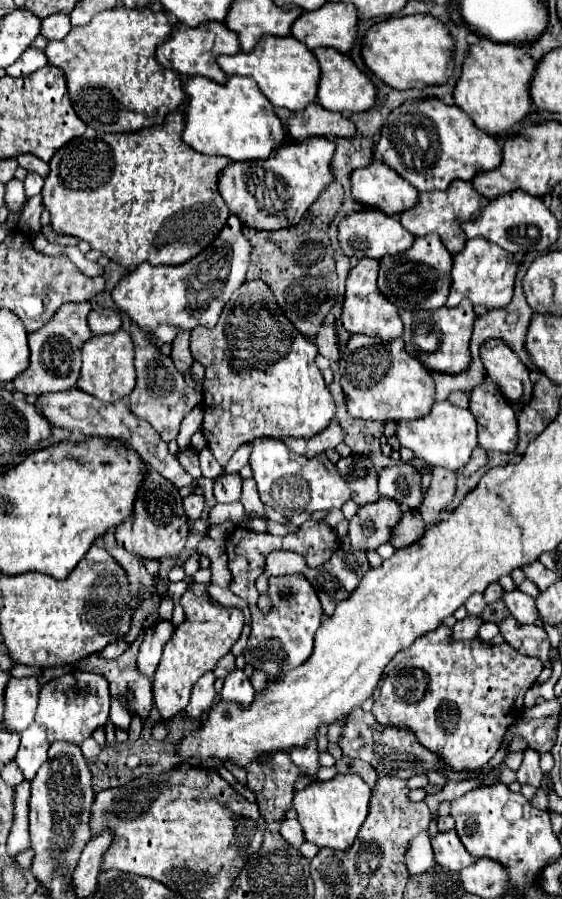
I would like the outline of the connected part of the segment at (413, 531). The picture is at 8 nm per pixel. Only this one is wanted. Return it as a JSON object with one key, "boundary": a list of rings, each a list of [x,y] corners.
{"boundary":[[[406,510],[400,518],[400,522],[392,528],[392,538],[390,544],[394,548],[406,548],[412,542],[416,542],[426,530],[426,524],[420,518],[418,510]]]}

